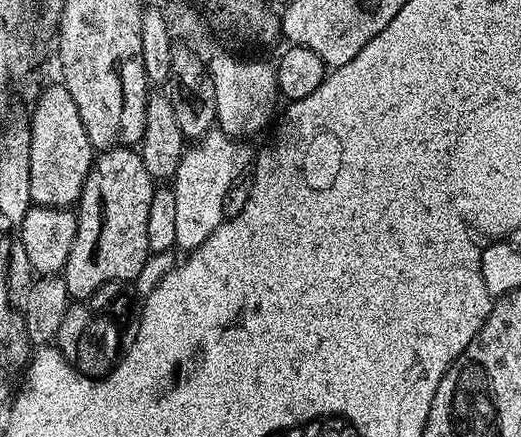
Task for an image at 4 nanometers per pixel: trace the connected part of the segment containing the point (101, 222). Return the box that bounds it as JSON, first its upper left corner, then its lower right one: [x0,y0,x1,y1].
[61,146,156,299]

